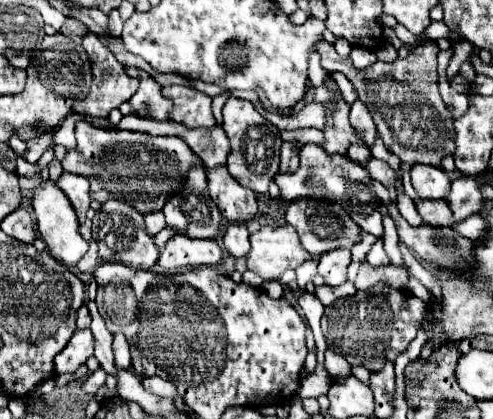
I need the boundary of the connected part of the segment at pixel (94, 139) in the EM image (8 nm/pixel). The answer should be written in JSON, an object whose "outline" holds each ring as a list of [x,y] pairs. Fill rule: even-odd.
{"outline":[[[86,121],[76,123],[76,147],[66,151],[66,157],[62,159],[64,171],[84,175],[92,183],[90,195],[92,199],[126,199],[126,201],[144,201],[148,199],[148,213],[150,211],[162,211],[164,201],[168,201],[174,193],[178,193],[178,185],[182,185],[182,177],[186,177],[186,169],[190,165],[198,165],[198,157],[192,153],[192,149],[178,137],[150,137],[144,133],[144,143],[130,143],[128,137],[122,139],[120,135],[102,131],[92,127]],[[144,179],[160,179],[160,191],[146,191]]]}

